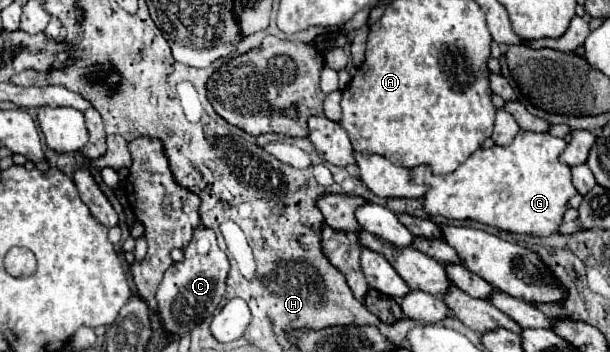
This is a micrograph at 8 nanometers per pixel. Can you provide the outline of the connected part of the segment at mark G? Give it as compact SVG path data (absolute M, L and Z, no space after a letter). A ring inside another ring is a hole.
M521 130L515 136L513 144L479 148L451 174L437 176L429 170L429 166L417 166L411 170L411 176L417 184L429 186L427 196L423 198L425 200L423 206L429 216L445 216L451 220L475 220L475 222L495 226L499 230L515 232L515 234L551 236L559 232L567 204L577 194L573 180L571 180L571 166L559 162L559 154L565 148L567 148L567 142L563 138L551 136L549 132Z

